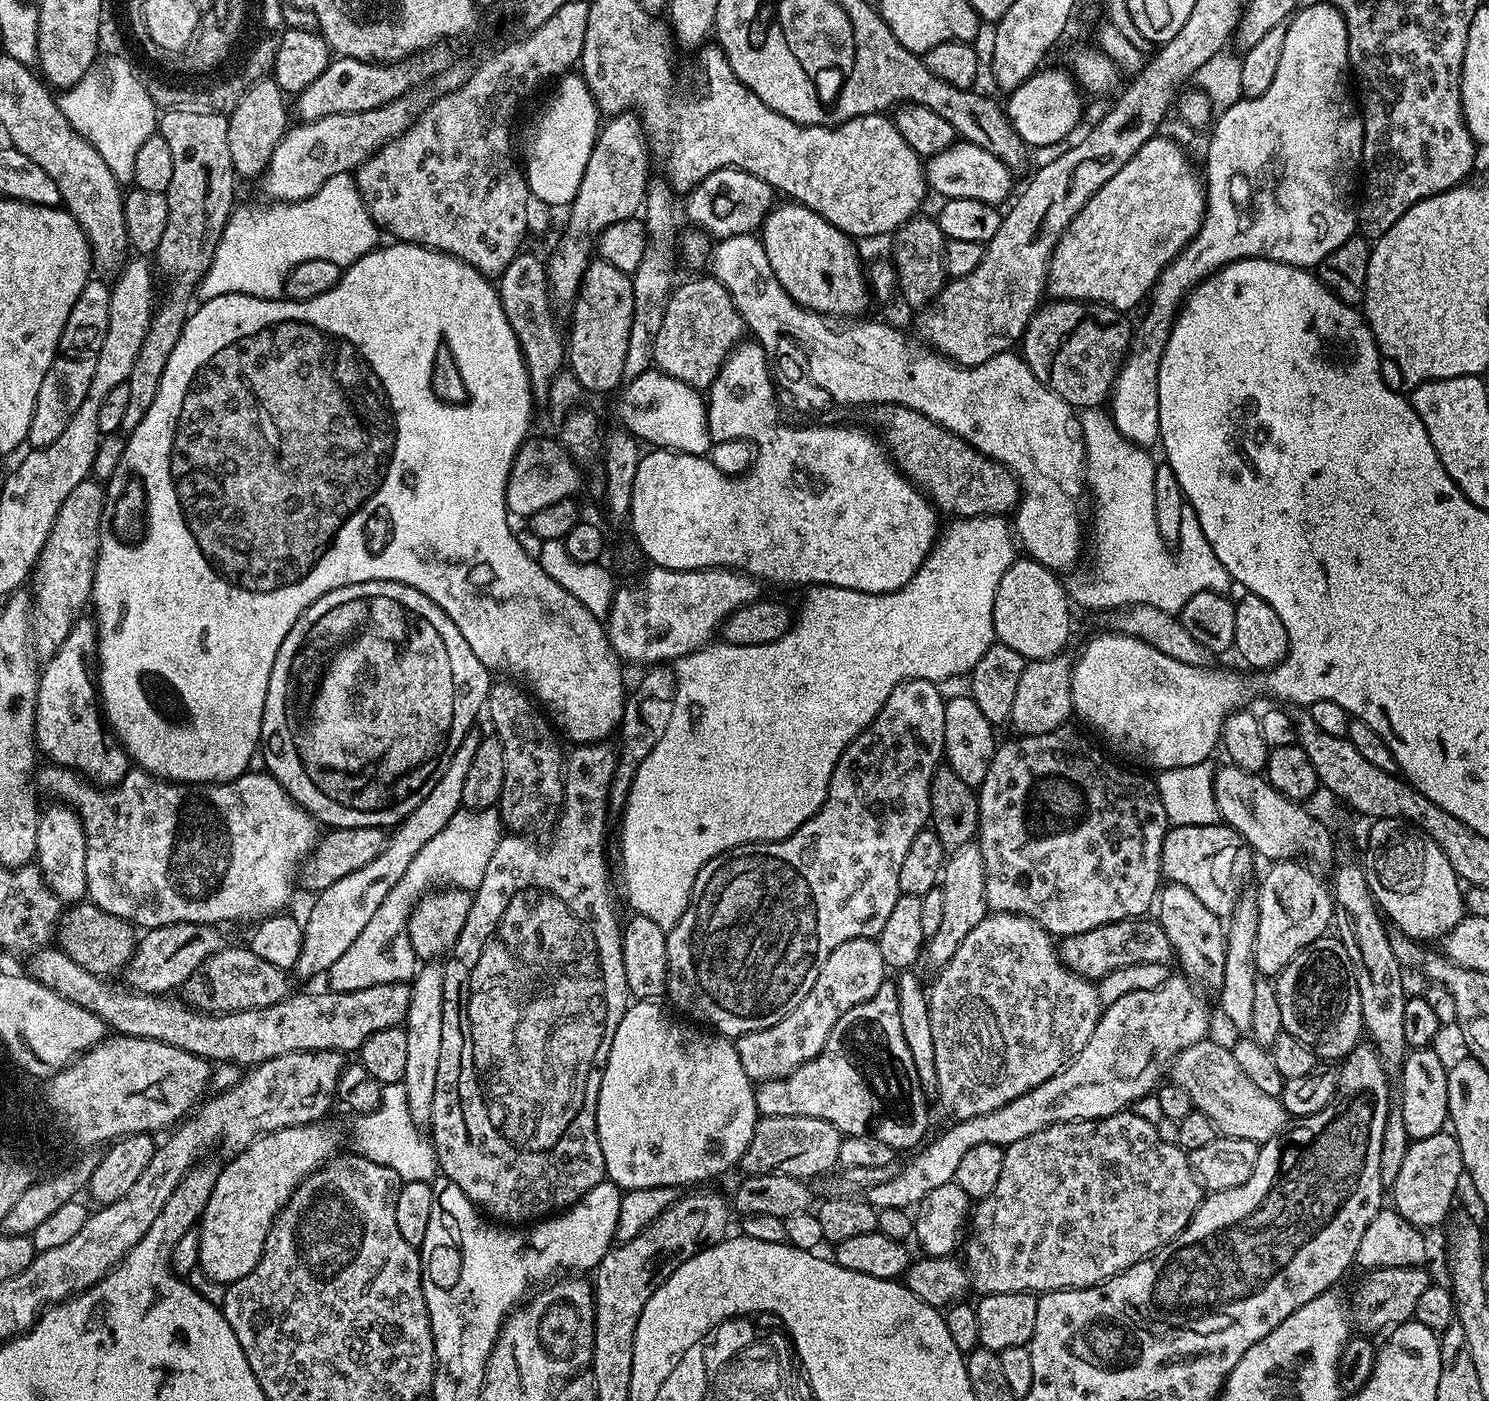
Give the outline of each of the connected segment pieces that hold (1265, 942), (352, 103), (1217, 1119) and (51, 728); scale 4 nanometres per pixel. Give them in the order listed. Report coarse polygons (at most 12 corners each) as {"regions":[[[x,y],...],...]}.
{"regions":[[[1269,863],[1256,970],[1275,978],[1329,931],[1334,896],[1315,867]],[[349,56],[295,97],[307,122],[358,114],[417,91],[412,58],[373,64]],[[1227,1043],[1177,1052],[1171,1083],[1221,1136],[1263,1142],[1290,1120]],[[95,619],[43,665],[36,746],[106,789],[130,757],[102,715]]]}

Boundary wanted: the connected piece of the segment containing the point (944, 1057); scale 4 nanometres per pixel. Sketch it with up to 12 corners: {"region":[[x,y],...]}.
{"region":[[985,916],[928,988],[940,1104],[1064,1069],[1100,989],[1030,917]]}

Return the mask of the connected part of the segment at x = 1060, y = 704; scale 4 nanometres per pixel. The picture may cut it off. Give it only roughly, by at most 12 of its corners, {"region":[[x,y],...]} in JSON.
{"region":[[1029,660],[1011,727],[1025,736],[1069,723],[1072,665]]}

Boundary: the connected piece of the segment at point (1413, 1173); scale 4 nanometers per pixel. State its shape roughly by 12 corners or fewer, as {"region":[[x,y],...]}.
{"region":[[1451,1131],[1412,1140],[1390,1186],[1421,1230],[1447,1218],[1462,1150]]}

